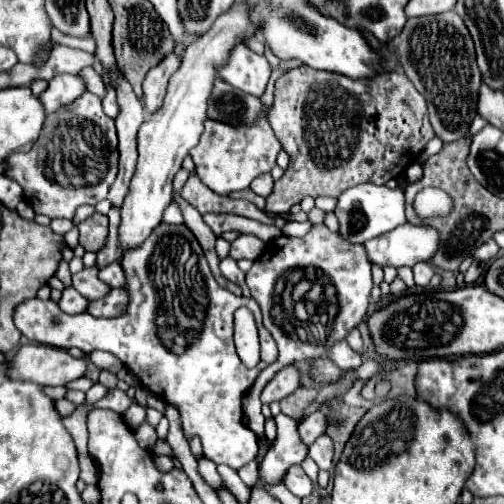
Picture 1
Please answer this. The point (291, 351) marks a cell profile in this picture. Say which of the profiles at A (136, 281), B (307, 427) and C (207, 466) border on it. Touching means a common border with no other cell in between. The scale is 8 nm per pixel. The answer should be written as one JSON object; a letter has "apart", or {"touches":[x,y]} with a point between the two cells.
{"A":{"touches":[276,347]},"B":"apart","C":"apart"}

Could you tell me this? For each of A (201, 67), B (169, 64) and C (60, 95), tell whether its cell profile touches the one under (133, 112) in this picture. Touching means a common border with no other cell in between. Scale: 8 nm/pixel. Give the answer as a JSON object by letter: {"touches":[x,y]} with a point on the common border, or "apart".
{"A":{"touches":[136,161]},"B":{"touches":[144,107]},"C":"apart"}

